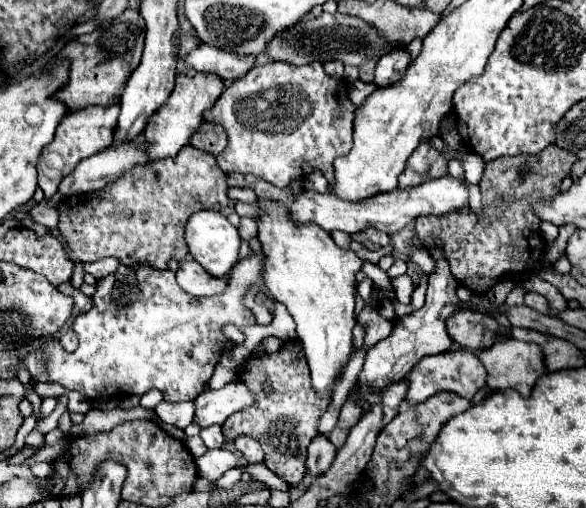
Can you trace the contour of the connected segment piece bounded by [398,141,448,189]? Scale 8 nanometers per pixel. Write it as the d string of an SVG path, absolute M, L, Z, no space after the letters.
M424 141L410 155L406 169L398 177L398 189L420 185L428 179L436 179L436 177L444 177L444 175L448 175L448 159L442 153L434 151L428 141Z

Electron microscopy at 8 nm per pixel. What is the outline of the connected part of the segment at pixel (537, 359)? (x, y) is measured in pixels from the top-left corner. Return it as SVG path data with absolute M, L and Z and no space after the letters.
M508 339L504 343L494 343L490 349L484 349L478 353L480 363L484 365L486 373L488 373L488 387L498 391L498 389L514 389L518 391L522 397L530 397L530 391L534 387L534 383L538 381L540 375L546 373L544 367L544 355L540 351L538 345L534 343L526 343L526 341L518 341L518 339Z

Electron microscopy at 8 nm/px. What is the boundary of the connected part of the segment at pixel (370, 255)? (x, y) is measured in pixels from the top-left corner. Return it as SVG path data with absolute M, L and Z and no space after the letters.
M389 243L387 246L384 246L378 250L375 251L370 251L367 249L361 249L360 251L357 252L357 255L365 260L373 263L374 265L378 265L379 260L387 255L391 254L393 251L393 245Z

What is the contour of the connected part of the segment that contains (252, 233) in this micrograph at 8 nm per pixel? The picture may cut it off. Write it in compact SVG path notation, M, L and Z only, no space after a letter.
M250 217L242 219L242 225L240 225L240 229L238 229L240 238L244 241L254 239L254 237L256 237L256 227L258 227L256 219L250 219Z

